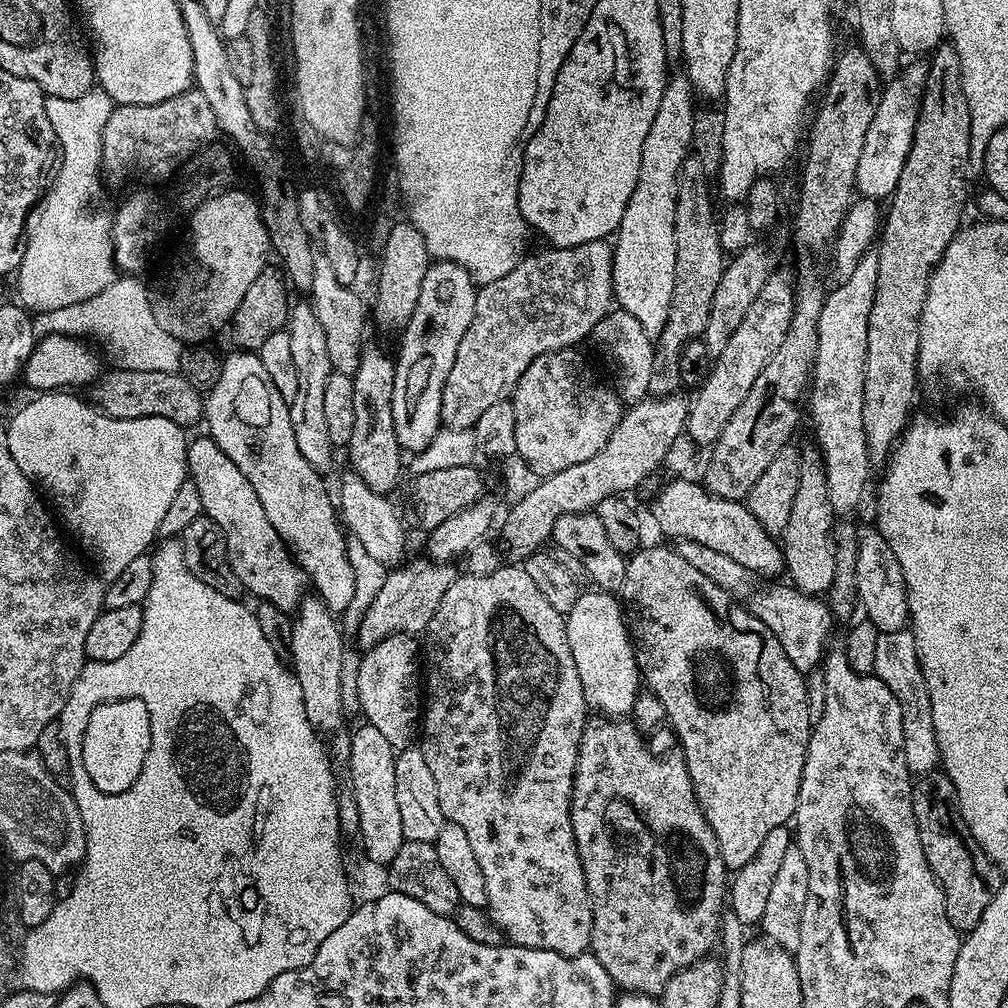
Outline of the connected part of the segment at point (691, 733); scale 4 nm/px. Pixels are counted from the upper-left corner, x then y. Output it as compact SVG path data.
M641 546L627 557L624 566L624 581L618 590L619 599L624 610L624 623L628 626L628 639L632 642L632 651L636 653L637 665L642 666L642 680L665 706L667 723L672 723L676 736L680 739L679 751L684 757L684 765L690 774L690 782L694 786L696 800L700 803L702 814L714 830L714 838L718 838L718 850L722 854L725 869L735 870L746 866L754 854L758 854L758 846L766 839L766 834L775 828L783 828L796 815L798 790L802 786L802 770L806 766L806 750L810 746L813 724L810 722L805 673L797 670L794 662L786 658L786 650L782 650L782 642L770 634L770 630L754 614L749 612L743 603L735 604L733 593L720 589L705 574L690 566L675 547L647 548Z

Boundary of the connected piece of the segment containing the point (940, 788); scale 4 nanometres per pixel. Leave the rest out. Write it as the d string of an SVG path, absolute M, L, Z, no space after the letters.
M943 770L923 773L913 783L912 805L922 854L926 854L926 862L944 891L946 918L957 932L966 934L978 926L978 918L982 918L986 906L990 906L996 896L998 869L990 862L982 846L978 846L974 834L970 834L956 804L954 786Z

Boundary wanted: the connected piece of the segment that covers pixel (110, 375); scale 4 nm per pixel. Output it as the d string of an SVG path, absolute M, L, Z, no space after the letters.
M119 366L113 368L113 372L105 371L95 377L90 388L92 391L91 403L100 411L119 420L157 416L181 426L201 423L205 397L202 395L201 389L190 386L190 382L186 382L186 378L180 375L179 371L159 373L124 369Z

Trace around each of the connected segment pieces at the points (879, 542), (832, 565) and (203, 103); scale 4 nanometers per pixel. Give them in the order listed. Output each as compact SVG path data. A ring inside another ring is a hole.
M875 526L856 528L856 599L859 607L864 607L863 615L882 632L902 630L909 623L908 591L902 578L902 566L894 558L886 538L882 538Z
M806 447L800 453L798 470L798 494L794 494L794 506L790 506L790 522L786 522L782 533L782 551L786 576L800 591L819 597L827 593L834 582L836 573L836 538L832 528L834 513L826 488L824 462L820 458L820 449Z
M193 86L187 92L178 94L166 102L157 104L118 104L106 118L106 130L102 132L102 150L104 151L103 171L124 172L131 164L137 164L148 176L168 176L179 164L187 165L192 157L203 152L218 136L218 125L214 110L199 88Z

